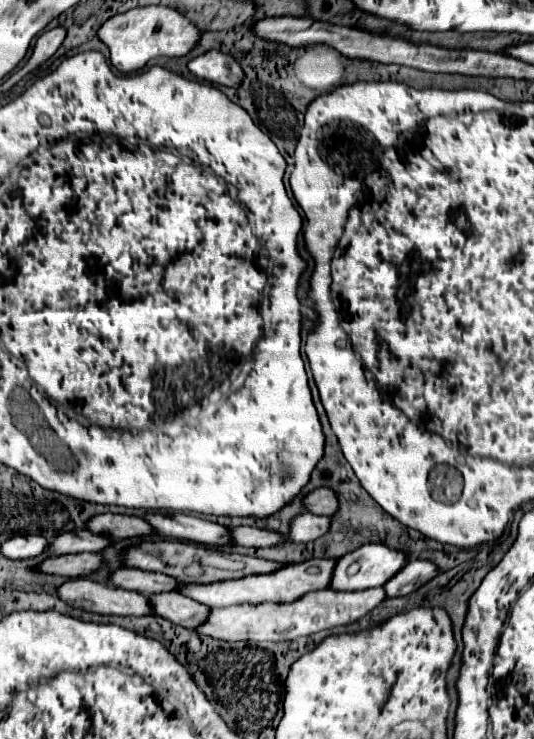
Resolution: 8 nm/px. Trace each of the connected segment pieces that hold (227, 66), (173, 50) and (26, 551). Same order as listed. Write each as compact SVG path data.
M209 50L189 62L189 70L207 82L219 84L219 86L233 86L237 88L241 80L245 78L245 72L241 72L241 66L233 56L221 52L221 50Z
M149 6L149 8L133 8L125 14L117 14L111 20L107 20L101 30L99 38L109 46L111 50L111 64L127 74L141 70L151 58L155 56L185 56L189 54L201 40L201 30L195 24L189 24L185 16L181 16L173 8L161 8L161 6Z
M13 536L1 546L1 552L11 560L27 560L47 552L49 544L51 542L43 536Z

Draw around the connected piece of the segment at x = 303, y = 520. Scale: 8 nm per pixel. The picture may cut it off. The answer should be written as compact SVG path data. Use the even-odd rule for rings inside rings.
M305 512L293 520L289 536L293 542L307 544L307 542L313 542L313 540L325 536L325 532L329 532L329 524L331 524L331 518Z

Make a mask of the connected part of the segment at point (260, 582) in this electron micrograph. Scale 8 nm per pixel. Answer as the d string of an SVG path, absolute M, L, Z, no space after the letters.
M313 558L299 564L287 564L285 568L263 574L263 576L247 576L241 580L227 580L219 584L181 584L181 594L209 606L209 608L229 608L233 604L289 604L305 596L305 592L317 592L319 588L329 588L329 580L333 578L335 568L333 558Z

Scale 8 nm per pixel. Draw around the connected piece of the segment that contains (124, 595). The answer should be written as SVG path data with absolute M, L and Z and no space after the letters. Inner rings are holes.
M75 578L67 580L63 586L59 586L59 598L67 602L73 608L81 608L87 612L97 612L97 614L111 614L111 616L155 616L151 604L147 602L149 596L133 590L123 590L115 586L105 586L99 582L93 582L89 578Z

